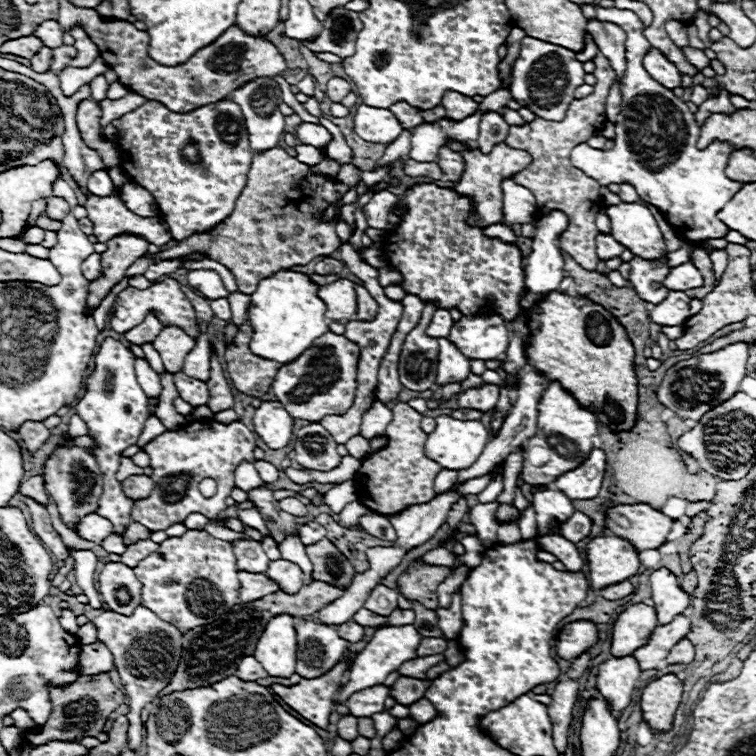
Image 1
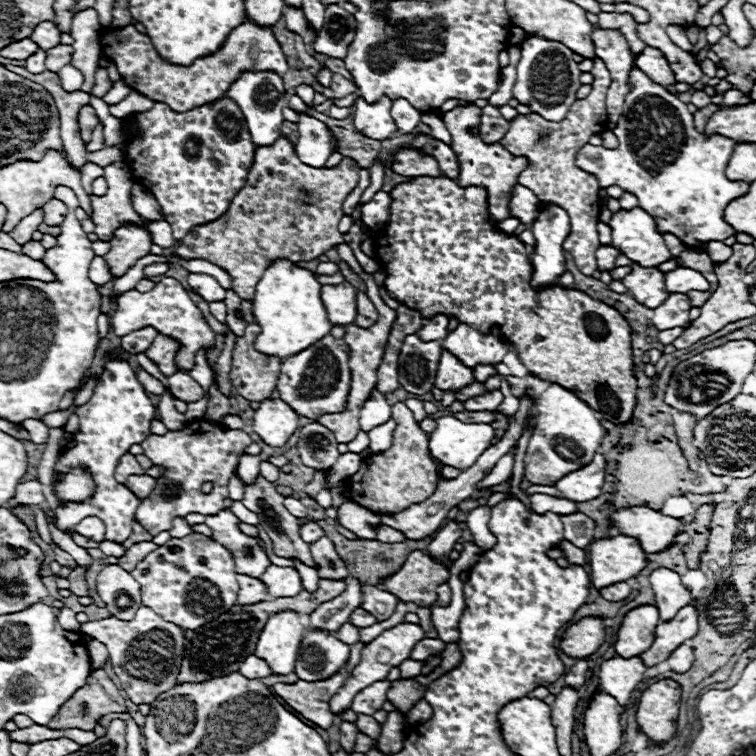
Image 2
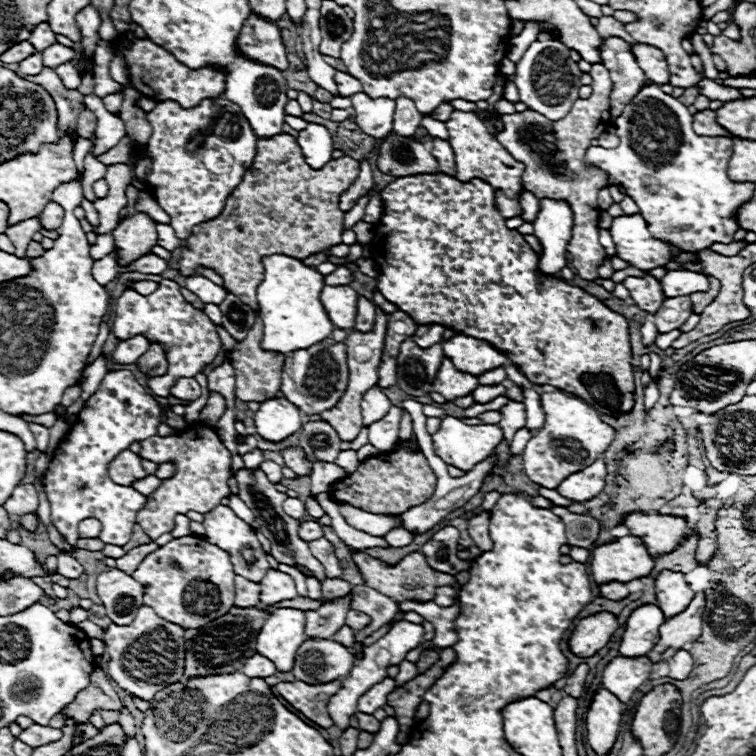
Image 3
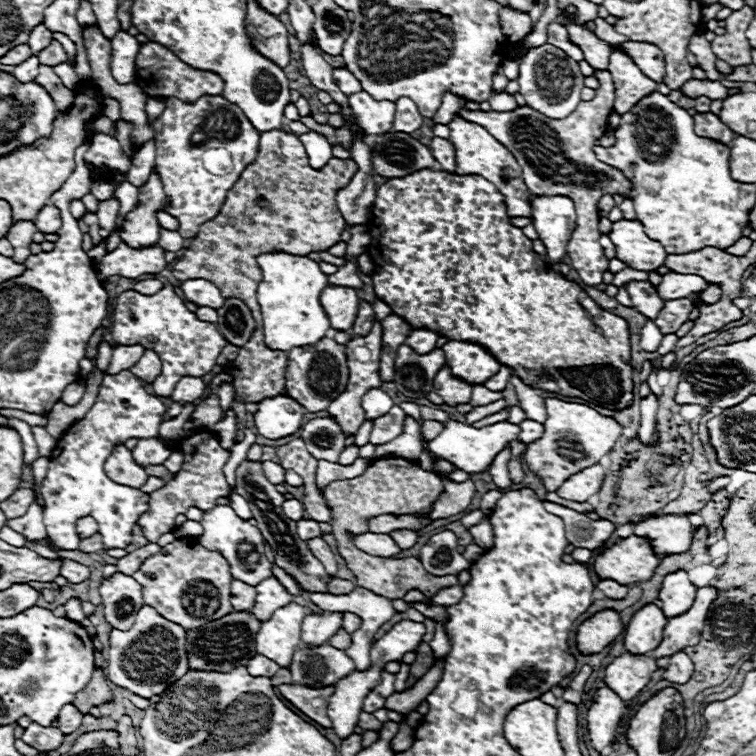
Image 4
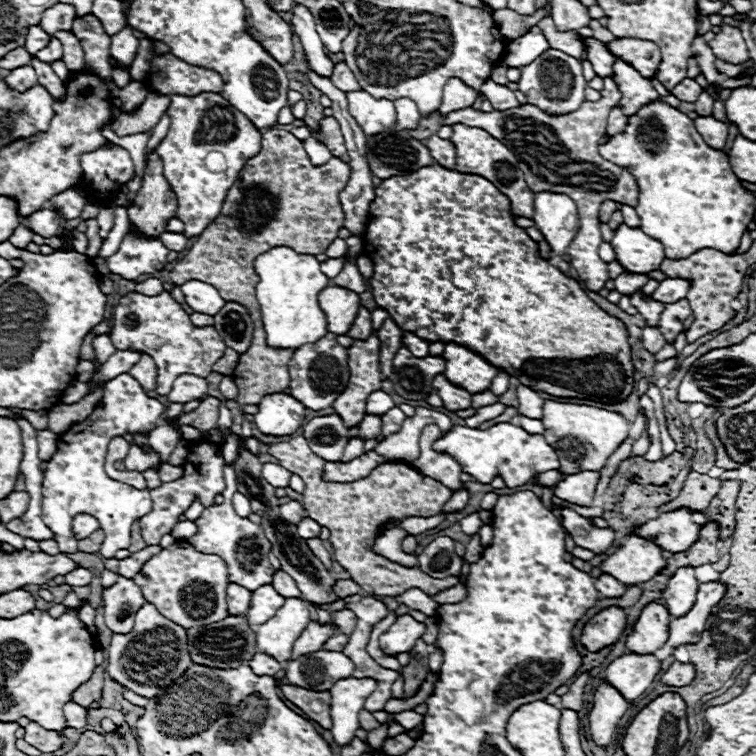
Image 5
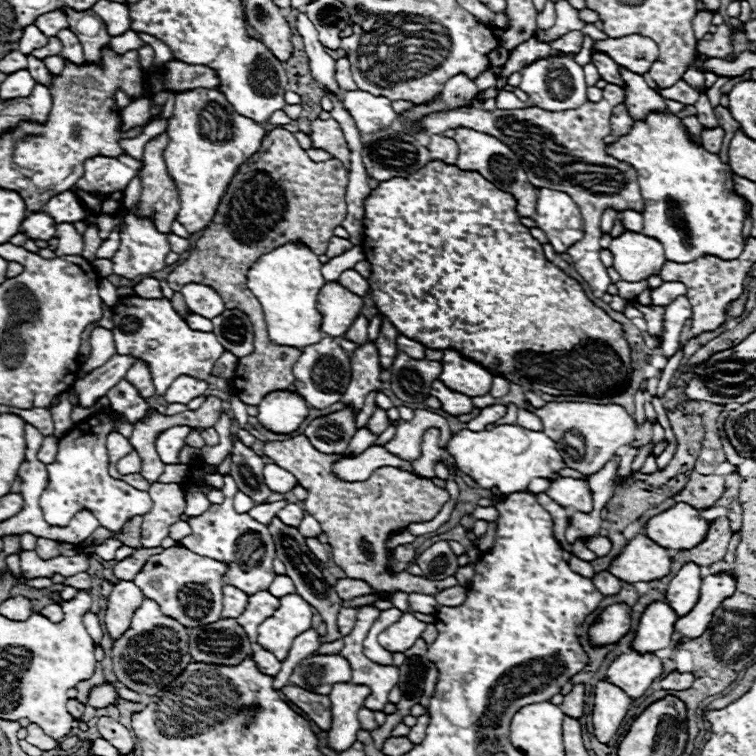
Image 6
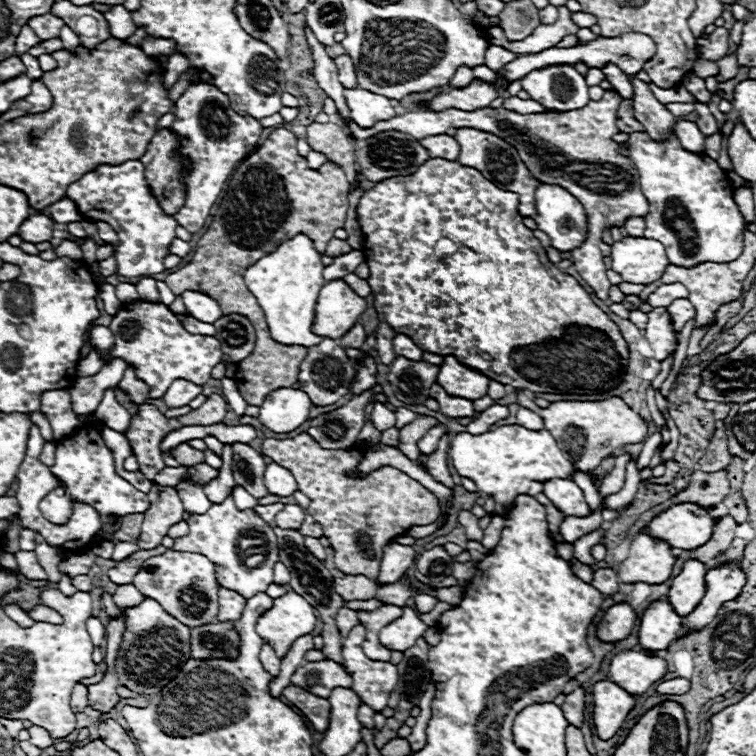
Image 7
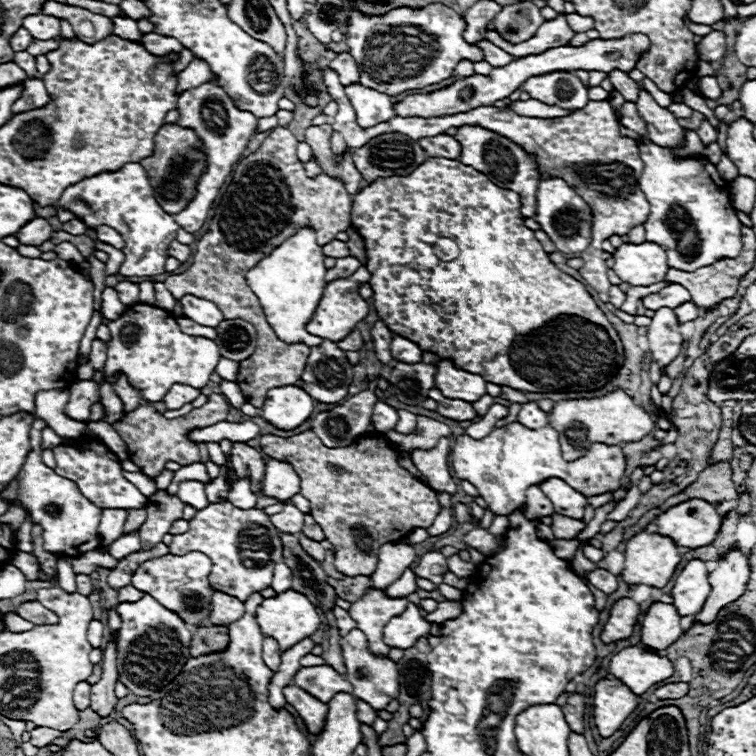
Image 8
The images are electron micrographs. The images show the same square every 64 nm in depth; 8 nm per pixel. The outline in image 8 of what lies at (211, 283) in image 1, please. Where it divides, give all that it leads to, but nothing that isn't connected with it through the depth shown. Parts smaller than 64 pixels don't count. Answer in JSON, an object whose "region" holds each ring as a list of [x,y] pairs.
{"region":[[[184,296],[180,300],[180,304],[182,304],[182,316],[190,318],[196,324],[216,328],[224,320],[220,308],[214,302],[210,302],[210,300],[196,298],[196,296]]]}

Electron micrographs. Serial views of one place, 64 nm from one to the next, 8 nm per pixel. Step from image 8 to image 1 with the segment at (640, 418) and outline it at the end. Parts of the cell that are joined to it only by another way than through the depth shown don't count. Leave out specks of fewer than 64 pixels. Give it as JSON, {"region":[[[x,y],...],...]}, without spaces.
{"region":[[[550,382],[550,386],[542,392],[540,402],[538,402],[538,420],[536,420],[536,434],[528,438],[526,448],[540,446],[548,452],[548,462],[544,466],[532,466],[526,464],[524,468],[524,482],[528,484],[550,484],[554,482],[560,474],[578,468],[588,454],[594,448],[592,438],[598,436],[598,420],[594,412],[586,410],[584,406],[578,404],[574,396],[570,396],[558,382]]]}

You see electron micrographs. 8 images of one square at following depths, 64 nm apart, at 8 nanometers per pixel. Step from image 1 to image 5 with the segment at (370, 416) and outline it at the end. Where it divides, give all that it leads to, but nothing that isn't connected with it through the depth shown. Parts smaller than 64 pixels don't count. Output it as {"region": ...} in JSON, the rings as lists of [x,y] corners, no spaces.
{"region":[[[376,390],[376,392],[372,392],[370,396],[368,396],[368,400],[366,400],[366,412],[368,414],[374,414],[374,412],[388,412],[390,408],[394,406],[394,402],[392,402],[392,398],[386,394],[386,392],[382,392],[382,390]]]}

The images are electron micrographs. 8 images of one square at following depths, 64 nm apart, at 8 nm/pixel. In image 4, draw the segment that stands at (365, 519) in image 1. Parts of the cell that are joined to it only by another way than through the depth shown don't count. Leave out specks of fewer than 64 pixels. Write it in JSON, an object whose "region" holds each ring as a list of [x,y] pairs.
{"region":[[[394,530],[390,536],[394,538],[394,542],[396,542],[402,550],[408,550],[408,548],[412,548],[412,546],[418,542],[418,534],[412,532],[412,530]]]}

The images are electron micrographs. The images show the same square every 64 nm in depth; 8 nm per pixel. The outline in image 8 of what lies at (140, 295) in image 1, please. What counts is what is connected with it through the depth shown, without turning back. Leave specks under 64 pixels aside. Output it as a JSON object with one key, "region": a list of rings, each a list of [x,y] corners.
{"region":[[[134,304],[128,310],[130,312],[124,312],[118,320],[108,324],[110,340],[108,340],[108,358],[104,364],[104,372],[108,376],[114,376],[116,372],[126,374],[130,386],[136,388],[142,394],[142,398],[148,402],[160,402],[172,384],[188,384],[188,386],[198,388],[198,390],[208,384],[210,374],[214,372],[214,368],[220,360],[218,346],[212,340],[186,336],[184,332],[178,330],[176,320],[162,308],[156,308],[150,304]]]}

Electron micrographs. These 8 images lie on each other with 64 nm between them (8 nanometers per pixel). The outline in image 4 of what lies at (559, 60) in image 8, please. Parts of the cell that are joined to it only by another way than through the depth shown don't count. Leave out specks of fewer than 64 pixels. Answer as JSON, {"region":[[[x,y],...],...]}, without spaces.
{"region":[[[624,42],[618,44],[622,46],[622,50],[634,60],[634,64],[642,70],[644,76],[650,76],[650,80],[654,82],[662,82],[664,78],[664,58],[662,52],[658,50],[658,46],[650,44],[650,42]]]}

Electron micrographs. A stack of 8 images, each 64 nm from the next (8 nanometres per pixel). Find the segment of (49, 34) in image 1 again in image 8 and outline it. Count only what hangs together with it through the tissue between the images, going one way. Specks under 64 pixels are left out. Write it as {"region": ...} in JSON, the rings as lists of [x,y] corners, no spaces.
{"region":[[[18,28],[18,32],[14,32],[14,36],[10,38],[10,46],[14,48],[14,52],[20,52],[20,50],[26,50],[30,40],[34,40],[30,36],[30,32],[26,32],[24,28]]]}

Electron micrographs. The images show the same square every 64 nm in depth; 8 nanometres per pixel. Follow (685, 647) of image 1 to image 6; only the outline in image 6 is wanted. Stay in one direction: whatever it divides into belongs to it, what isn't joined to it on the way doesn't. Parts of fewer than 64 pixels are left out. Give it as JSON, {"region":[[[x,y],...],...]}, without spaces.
{"region":[[[672,672],[672,674],[668,674],[666,678],[660,680],[660,688],[662,690],[686,690],[686,688],[692,686],[692,680],[694,680],[692,674]]]}

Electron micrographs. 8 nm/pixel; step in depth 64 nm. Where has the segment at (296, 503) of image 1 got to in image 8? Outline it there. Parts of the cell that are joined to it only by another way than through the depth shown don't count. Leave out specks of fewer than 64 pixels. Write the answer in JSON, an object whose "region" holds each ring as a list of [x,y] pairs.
{"region":[[[284,504],[284,510],[280,514],[272,516],[272,524],[286,534],[300,534],[304,524],[304,514],[294,504]]]}

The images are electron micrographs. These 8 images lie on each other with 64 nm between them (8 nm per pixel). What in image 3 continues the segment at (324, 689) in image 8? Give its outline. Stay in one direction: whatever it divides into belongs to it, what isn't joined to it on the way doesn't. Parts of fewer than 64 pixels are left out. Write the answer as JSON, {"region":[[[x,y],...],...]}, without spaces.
{"region":[[[306,640],[294,658],[292,674],[306,684],[326,684],[350,674],[354,656],[332,640]]]}

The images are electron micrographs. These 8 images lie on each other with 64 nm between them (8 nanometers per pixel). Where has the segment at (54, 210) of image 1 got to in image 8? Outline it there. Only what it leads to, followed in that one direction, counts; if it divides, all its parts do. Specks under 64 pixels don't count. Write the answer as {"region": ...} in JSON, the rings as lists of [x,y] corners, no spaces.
{"region":[[[34,218],[30,224],[20,228],[20,232],[16,234],[18,242],[26,246],[40,246],[42,242],[50,240],[50,236],[52,236],[52,226],[42,218]]]}

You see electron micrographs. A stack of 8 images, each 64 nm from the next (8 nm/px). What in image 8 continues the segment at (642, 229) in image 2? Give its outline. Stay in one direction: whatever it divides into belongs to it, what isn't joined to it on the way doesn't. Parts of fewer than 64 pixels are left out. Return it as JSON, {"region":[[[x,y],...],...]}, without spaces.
{"region":[[[654,242],[622,244],[614,252],[614,272],[632,286],[652,286],[664,280],[668,272],[666,252]]]}

